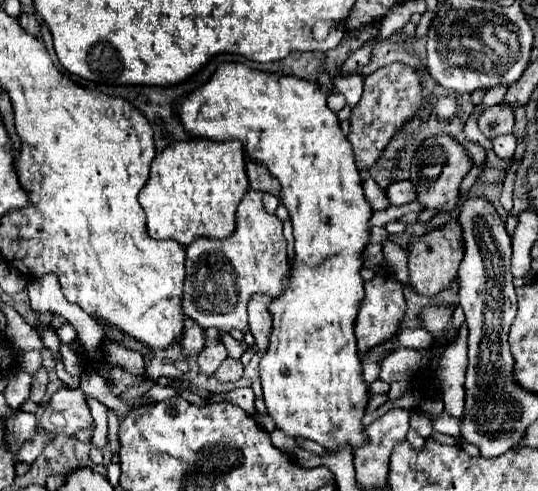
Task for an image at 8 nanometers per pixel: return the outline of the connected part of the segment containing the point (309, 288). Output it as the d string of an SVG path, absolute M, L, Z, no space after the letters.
M223 63L215 75L199 89L177 101L181 123L193 137L213 141L237 139L243 143L247 155L263 163L273 177L279 179L279 199L289 211L295 235L295 261L283 293L269 303L273 317L273 331L269 349L259 363L263 401L267 413L289 437L305 437L327 451L339 451L345 445L351 449L365 443L365 429L361 417L365 415L369 393L363 383L363 367L355 343L355 317L363 301L363 251L369 243L369 219L373 209L365 199L359 169L355 165L349 139L339 127L337 115L327 107L327 95L311 81L293 75L273 75L253 71L243 63Z

